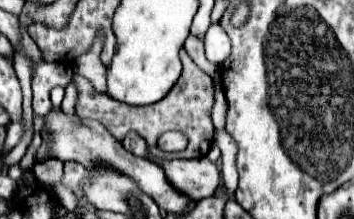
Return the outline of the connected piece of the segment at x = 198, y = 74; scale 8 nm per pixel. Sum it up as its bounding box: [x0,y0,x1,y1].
[72,49,214,161]

